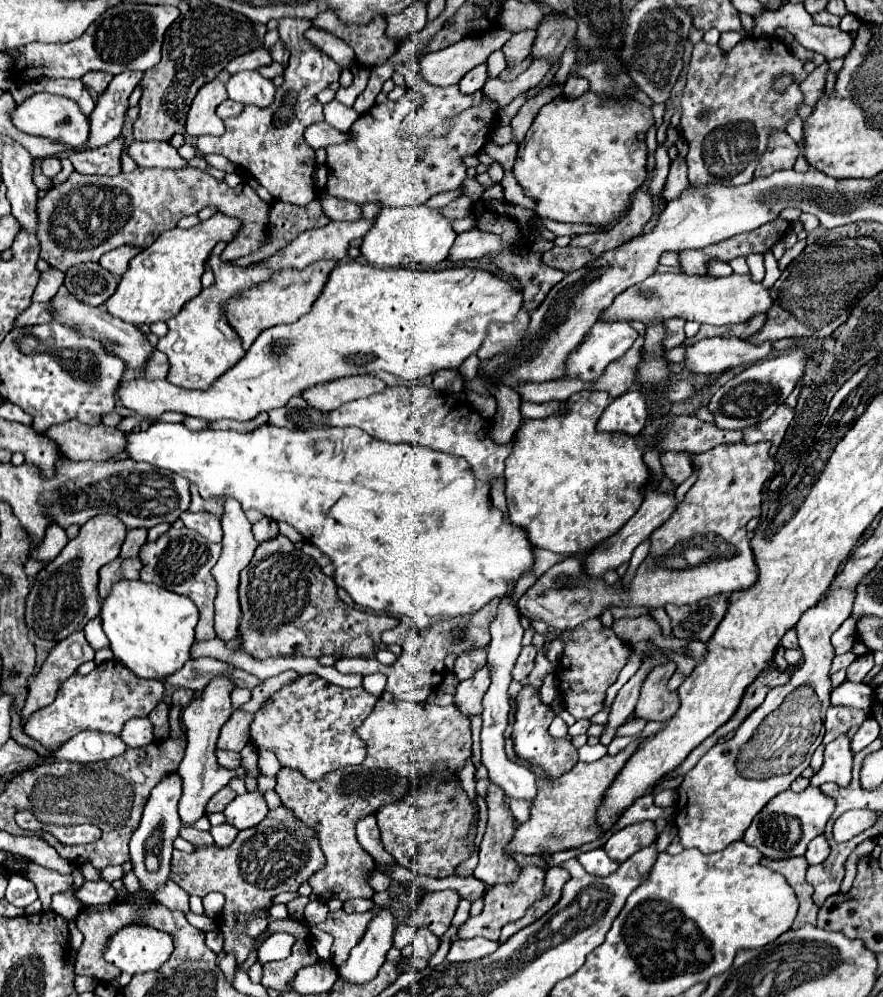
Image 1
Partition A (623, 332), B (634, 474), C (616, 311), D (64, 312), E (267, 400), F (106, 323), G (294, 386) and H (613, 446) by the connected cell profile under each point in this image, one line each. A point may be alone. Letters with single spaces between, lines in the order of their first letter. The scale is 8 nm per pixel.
A
B H
C
D F
E G

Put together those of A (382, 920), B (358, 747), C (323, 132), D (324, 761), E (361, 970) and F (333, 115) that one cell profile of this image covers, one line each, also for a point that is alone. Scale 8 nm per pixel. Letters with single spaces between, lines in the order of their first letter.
A E
B D
C
F

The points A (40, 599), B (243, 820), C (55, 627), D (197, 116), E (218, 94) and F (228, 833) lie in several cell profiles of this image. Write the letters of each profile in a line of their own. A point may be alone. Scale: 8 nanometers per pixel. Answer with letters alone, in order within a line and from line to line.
A C
B
D E
F

